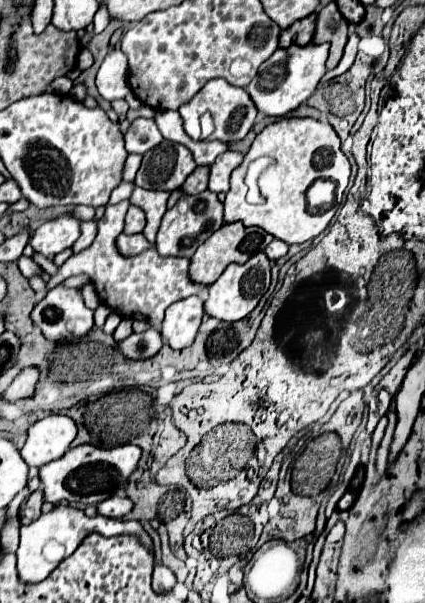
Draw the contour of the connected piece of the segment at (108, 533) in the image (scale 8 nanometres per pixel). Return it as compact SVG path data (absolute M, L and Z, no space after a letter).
M61 505L49 513L43 513L37 521L31 525L21 527L21 543L17 549L17 571L19 579L25 583L39 583L43 581L65 557L69 557L85 537L91 533L99 533L103 537L113 537L113 535L137 535L149 549L153 547L149 535L143 531L143 527L137 521L125 521L125 519L109 519L109 517L87 517L81 509L75 509L71 505Z

